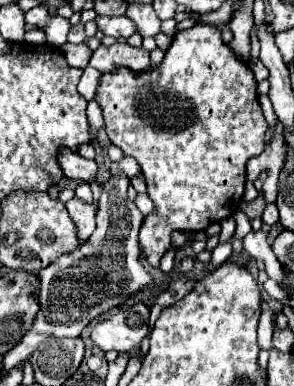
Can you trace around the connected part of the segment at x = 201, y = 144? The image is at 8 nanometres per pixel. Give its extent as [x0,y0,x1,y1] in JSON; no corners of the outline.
[94,23,266,267]

